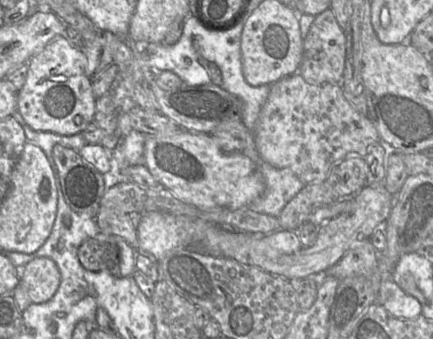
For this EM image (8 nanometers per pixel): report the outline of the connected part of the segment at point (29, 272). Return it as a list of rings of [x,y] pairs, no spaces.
[[[38,257],[20,269],[20,284],[33,303],[49,301],[59,288],[61,275],[55,262]]]

